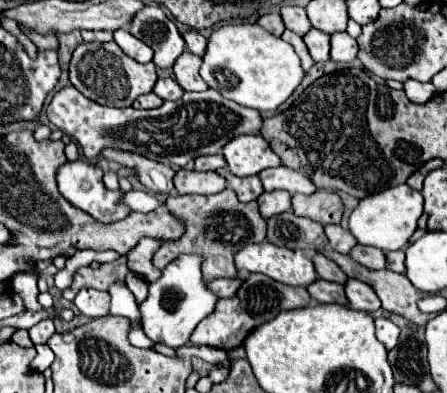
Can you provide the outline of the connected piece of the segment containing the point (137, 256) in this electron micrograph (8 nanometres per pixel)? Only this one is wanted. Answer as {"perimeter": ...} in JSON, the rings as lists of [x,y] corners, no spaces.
{"perimeter":[[[141,240],[141,244],[137,244],[137,248],[127,254],[127,266],[147,282],[157,280],[157,268],[153,268],[151,258],[159,246],[161,244],[153,244],[153,240]]]}

